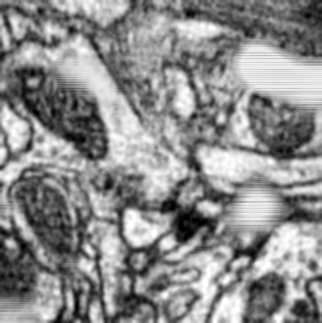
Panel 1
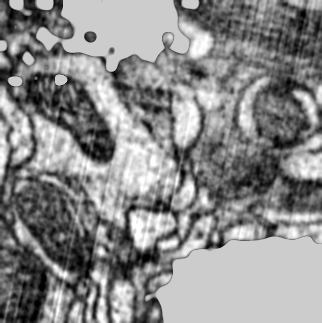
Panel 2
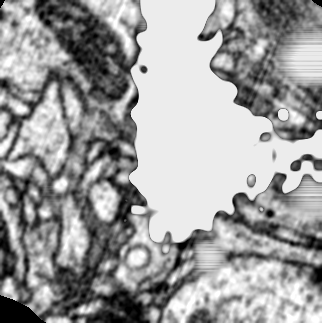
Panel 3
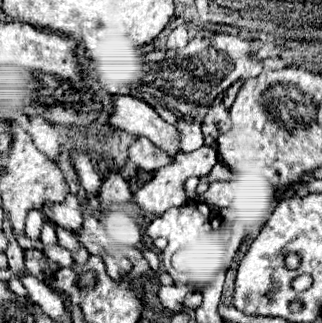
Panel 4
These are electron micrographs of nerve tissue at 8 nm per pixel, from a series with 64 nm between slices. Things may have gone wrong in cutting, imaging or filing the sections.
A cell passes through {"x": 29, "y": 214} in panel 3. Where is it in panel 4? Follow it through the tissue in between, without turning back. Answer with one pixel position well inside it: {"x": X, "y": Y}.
{"x": 61, "y": 255}

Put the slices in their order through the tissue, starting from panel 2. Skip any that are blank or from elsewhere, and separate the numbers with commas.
2, 1, 3, 4

